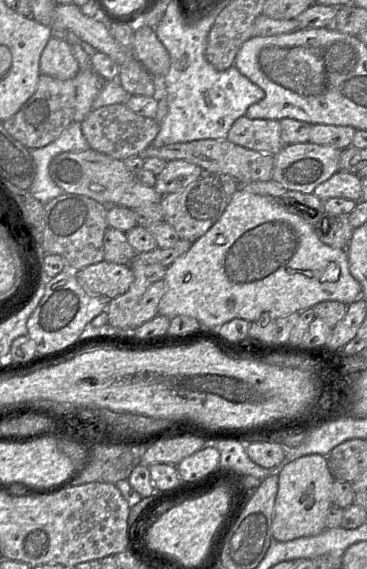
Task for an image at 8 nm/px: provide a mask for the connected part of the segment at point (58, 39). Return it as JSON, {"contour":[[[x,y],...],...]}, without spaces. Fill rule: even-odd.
{"contour":[[[57,34],[51,36],[40,57],[40,75],[70,80],[75,78],[79,70],[79,62],[67,39]]]}

